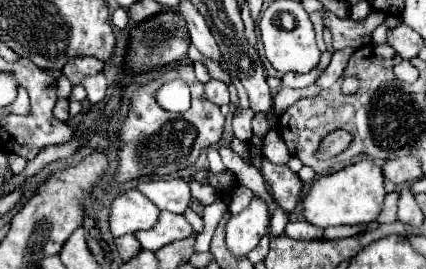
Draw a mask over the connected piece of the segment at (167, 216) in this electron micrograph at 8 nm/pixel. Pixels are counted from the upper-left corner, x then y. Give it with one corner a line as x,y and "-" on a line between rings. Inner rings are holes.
162,212
158,224
152,230
144,230
138,232
136,238
140,240
144,250
160,250
162,246
174,242
174,240
184,240
190,238
194,234
192,226
186,222
184,216
172,214
172,212

